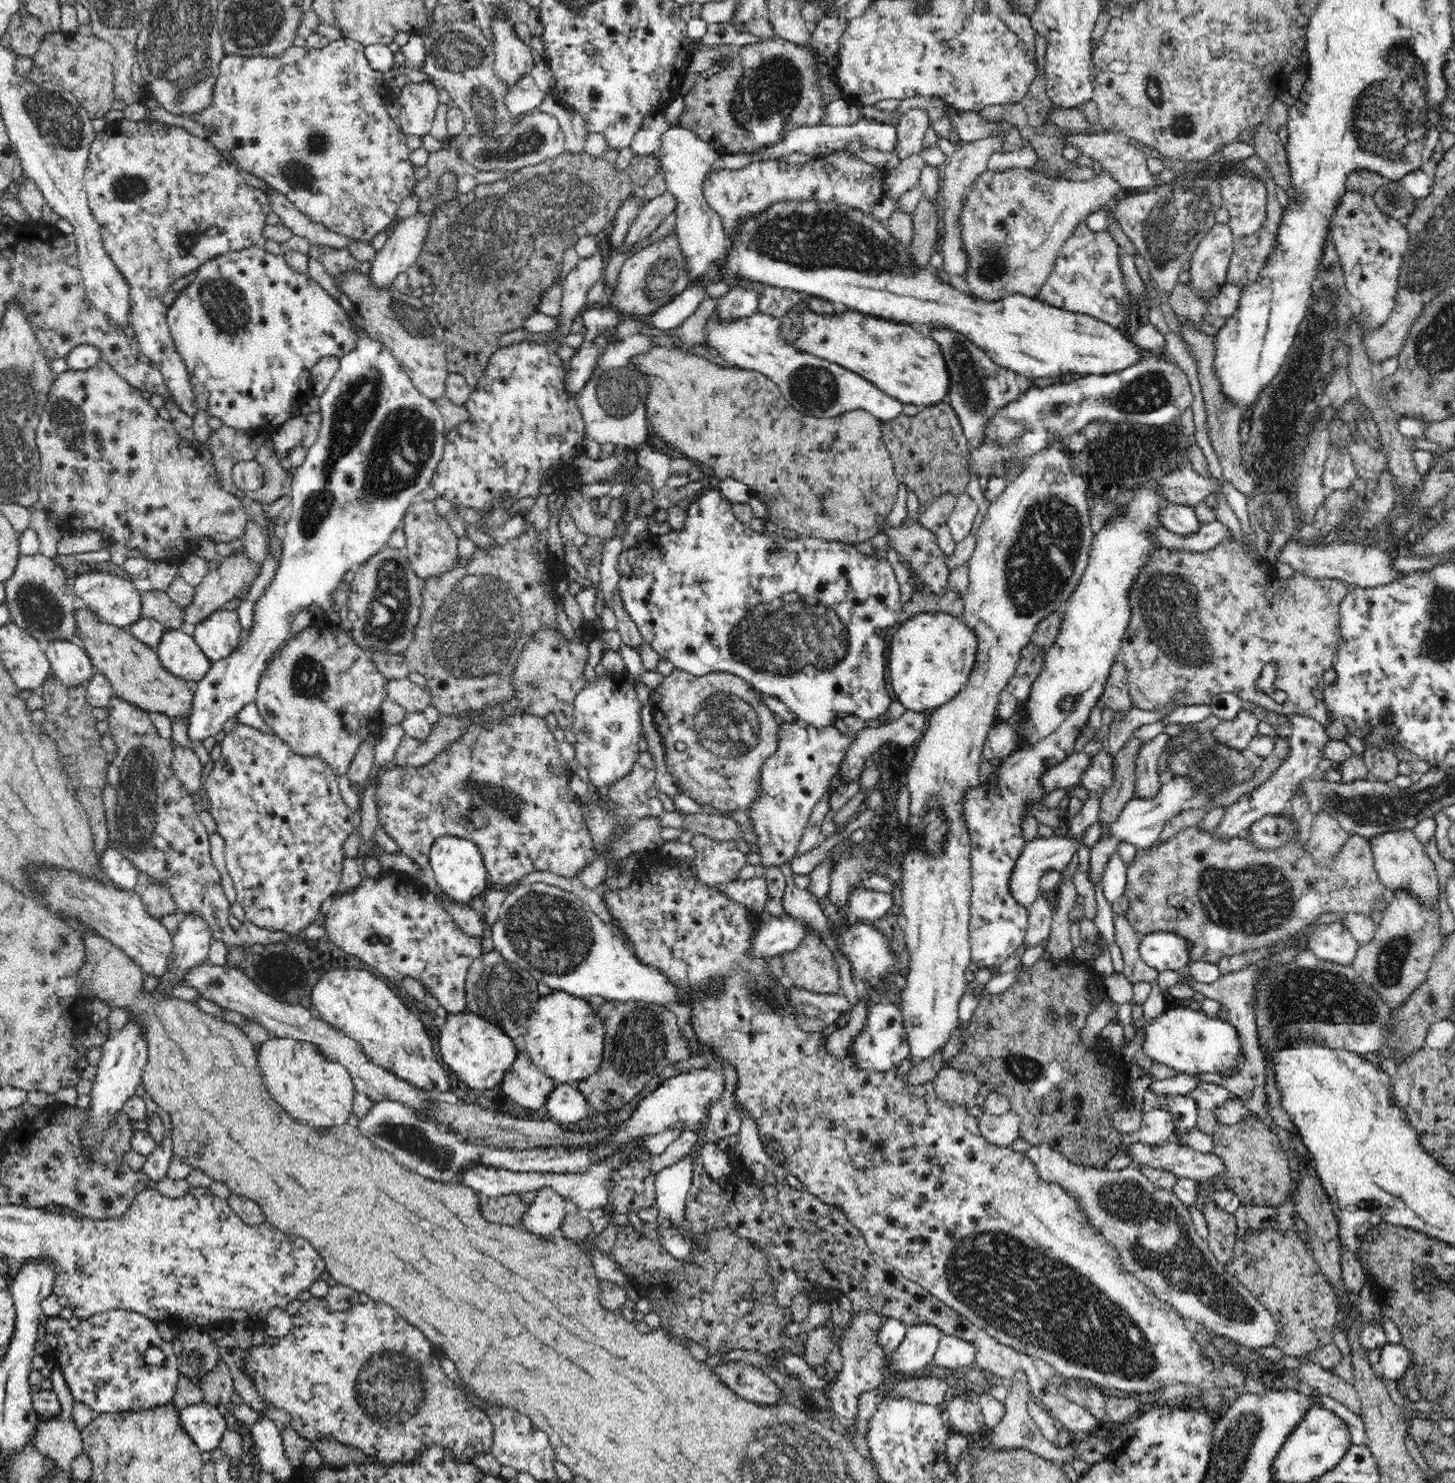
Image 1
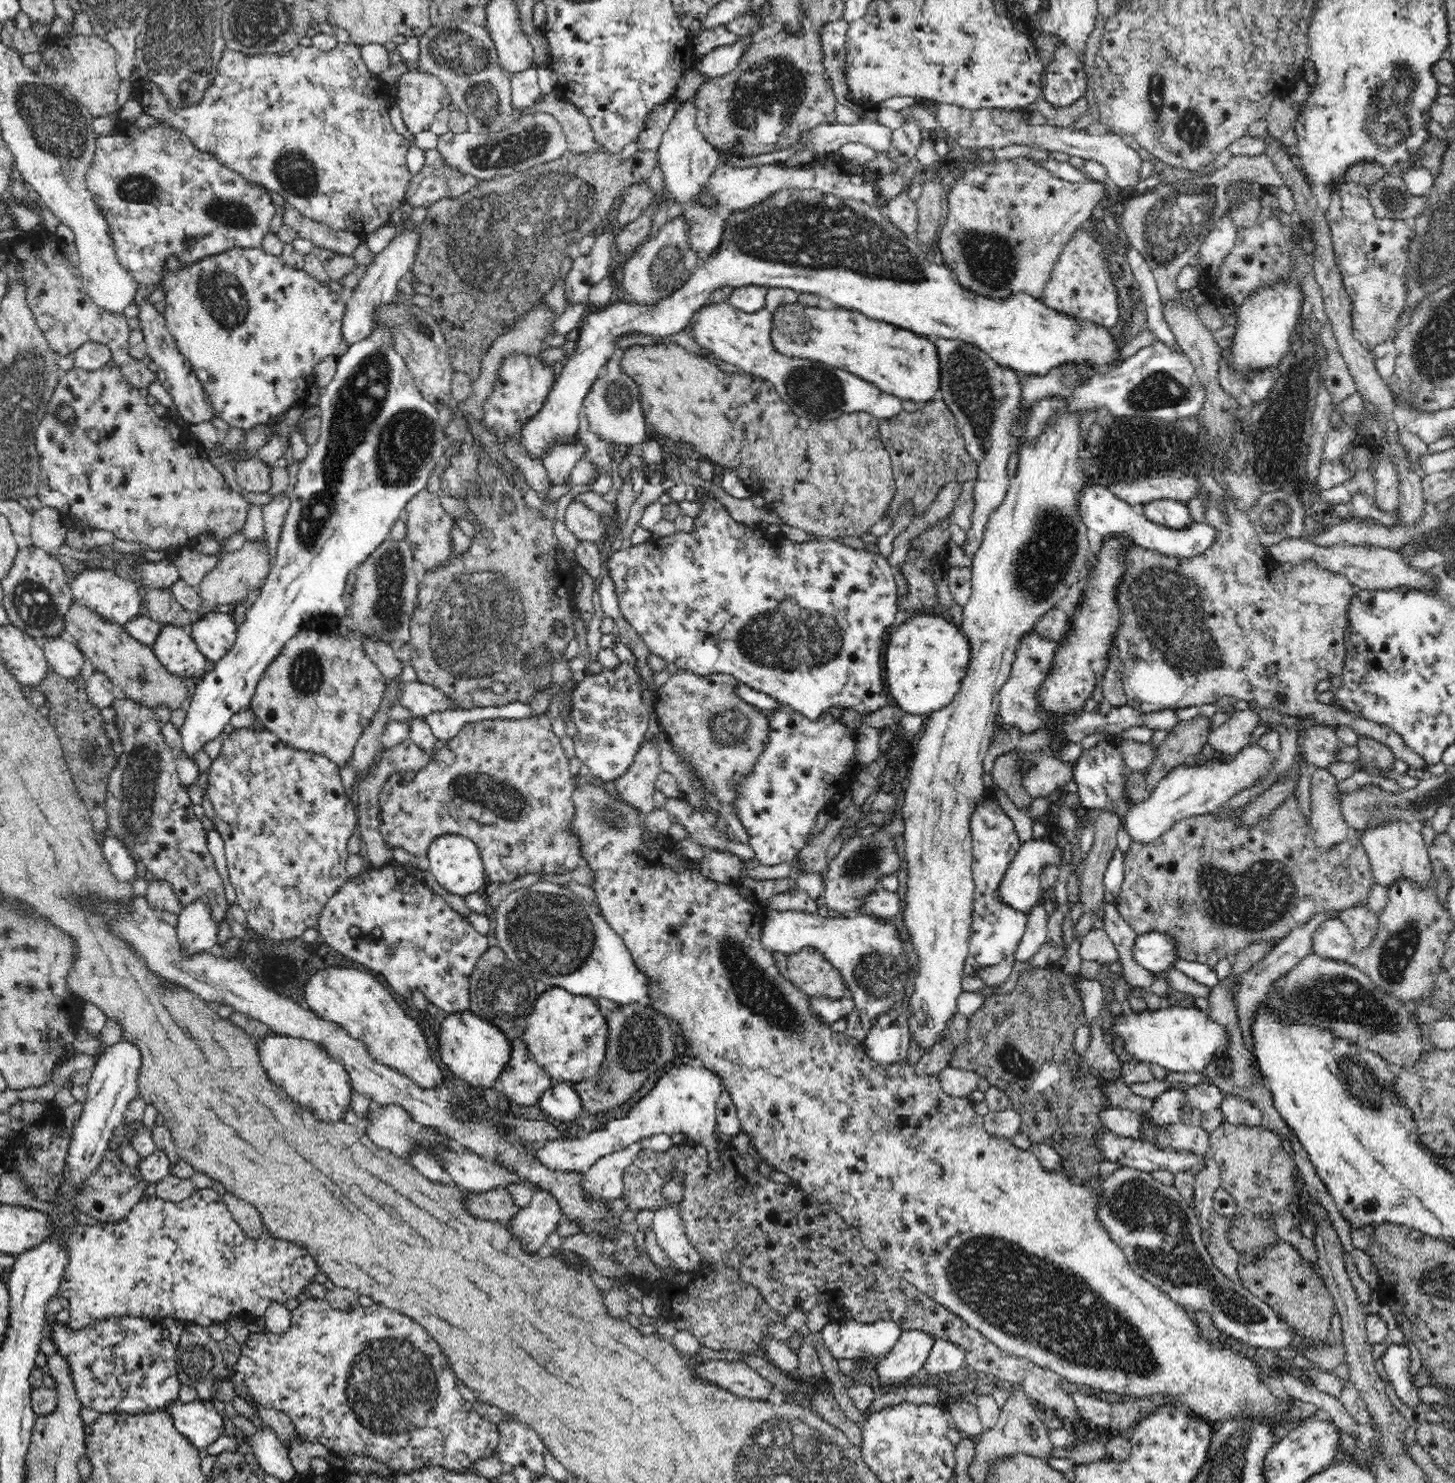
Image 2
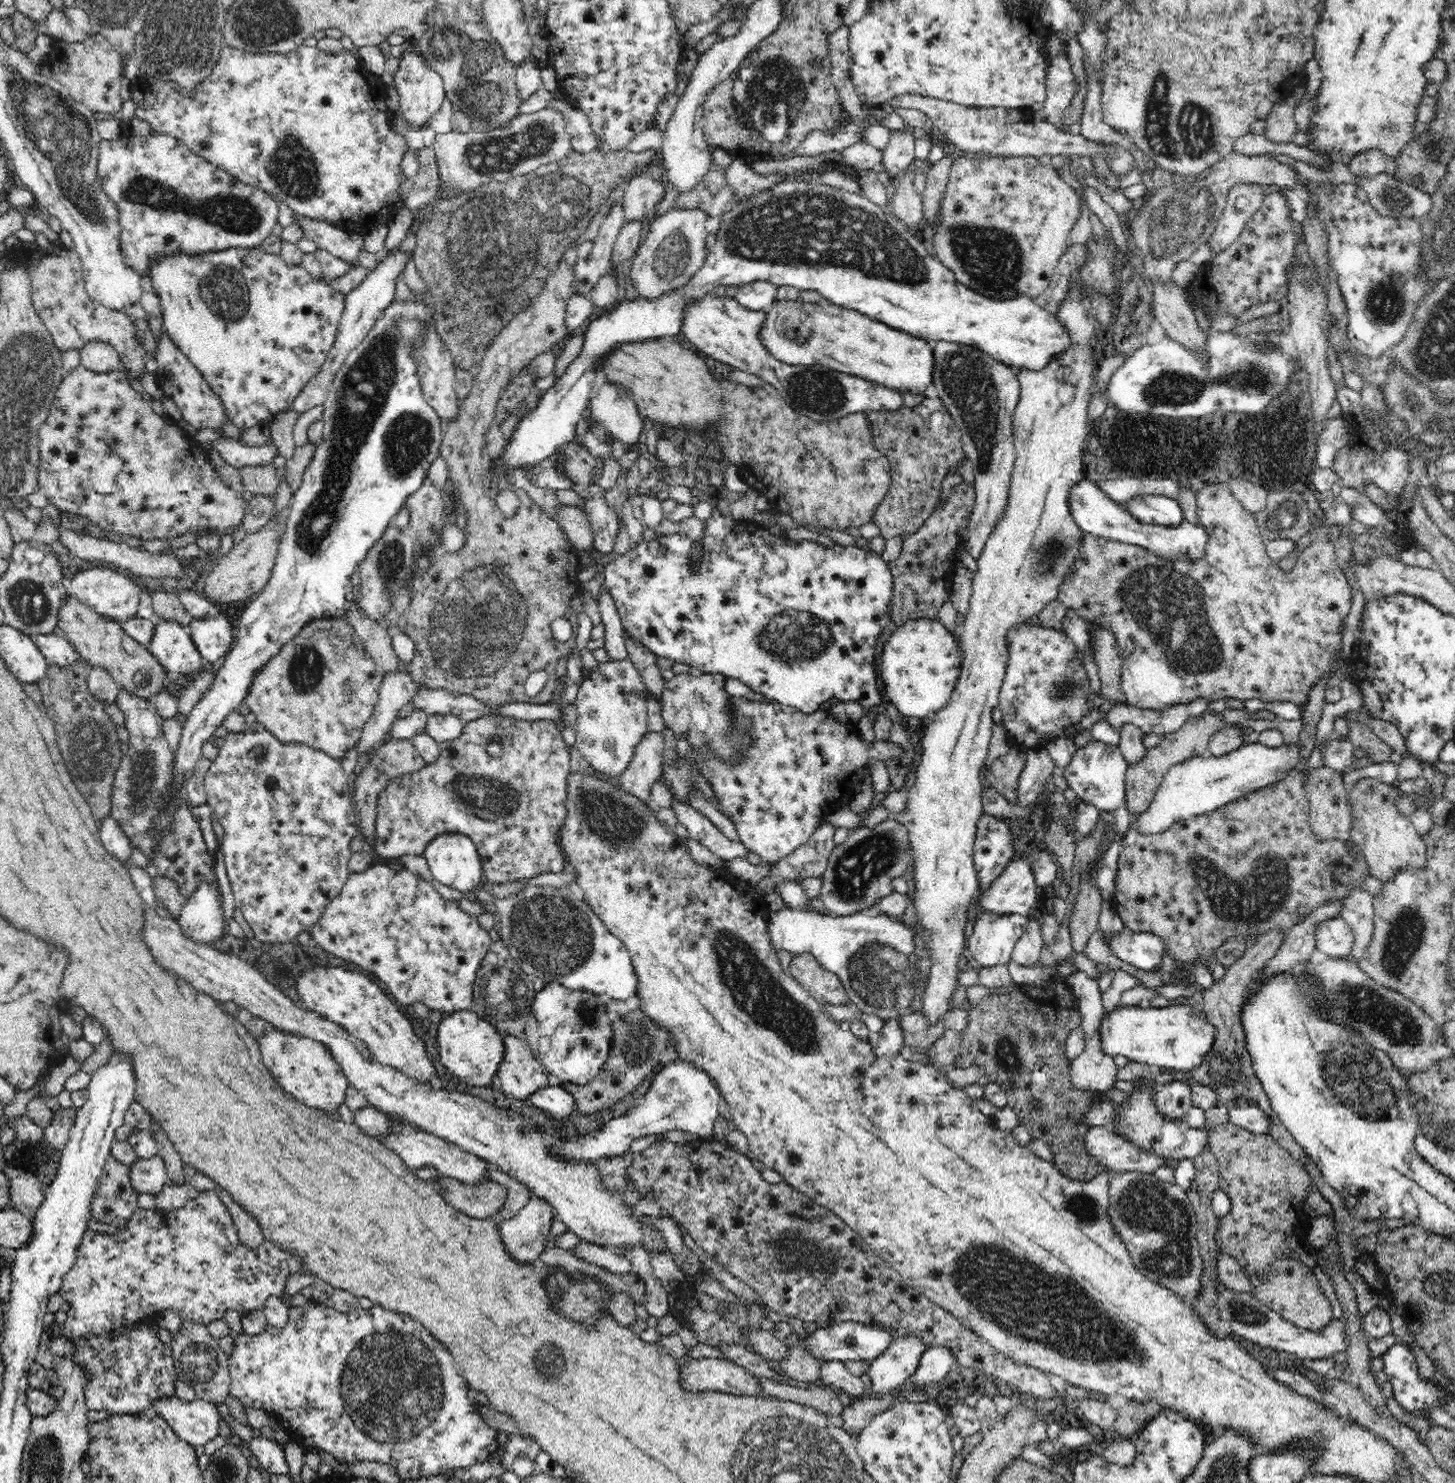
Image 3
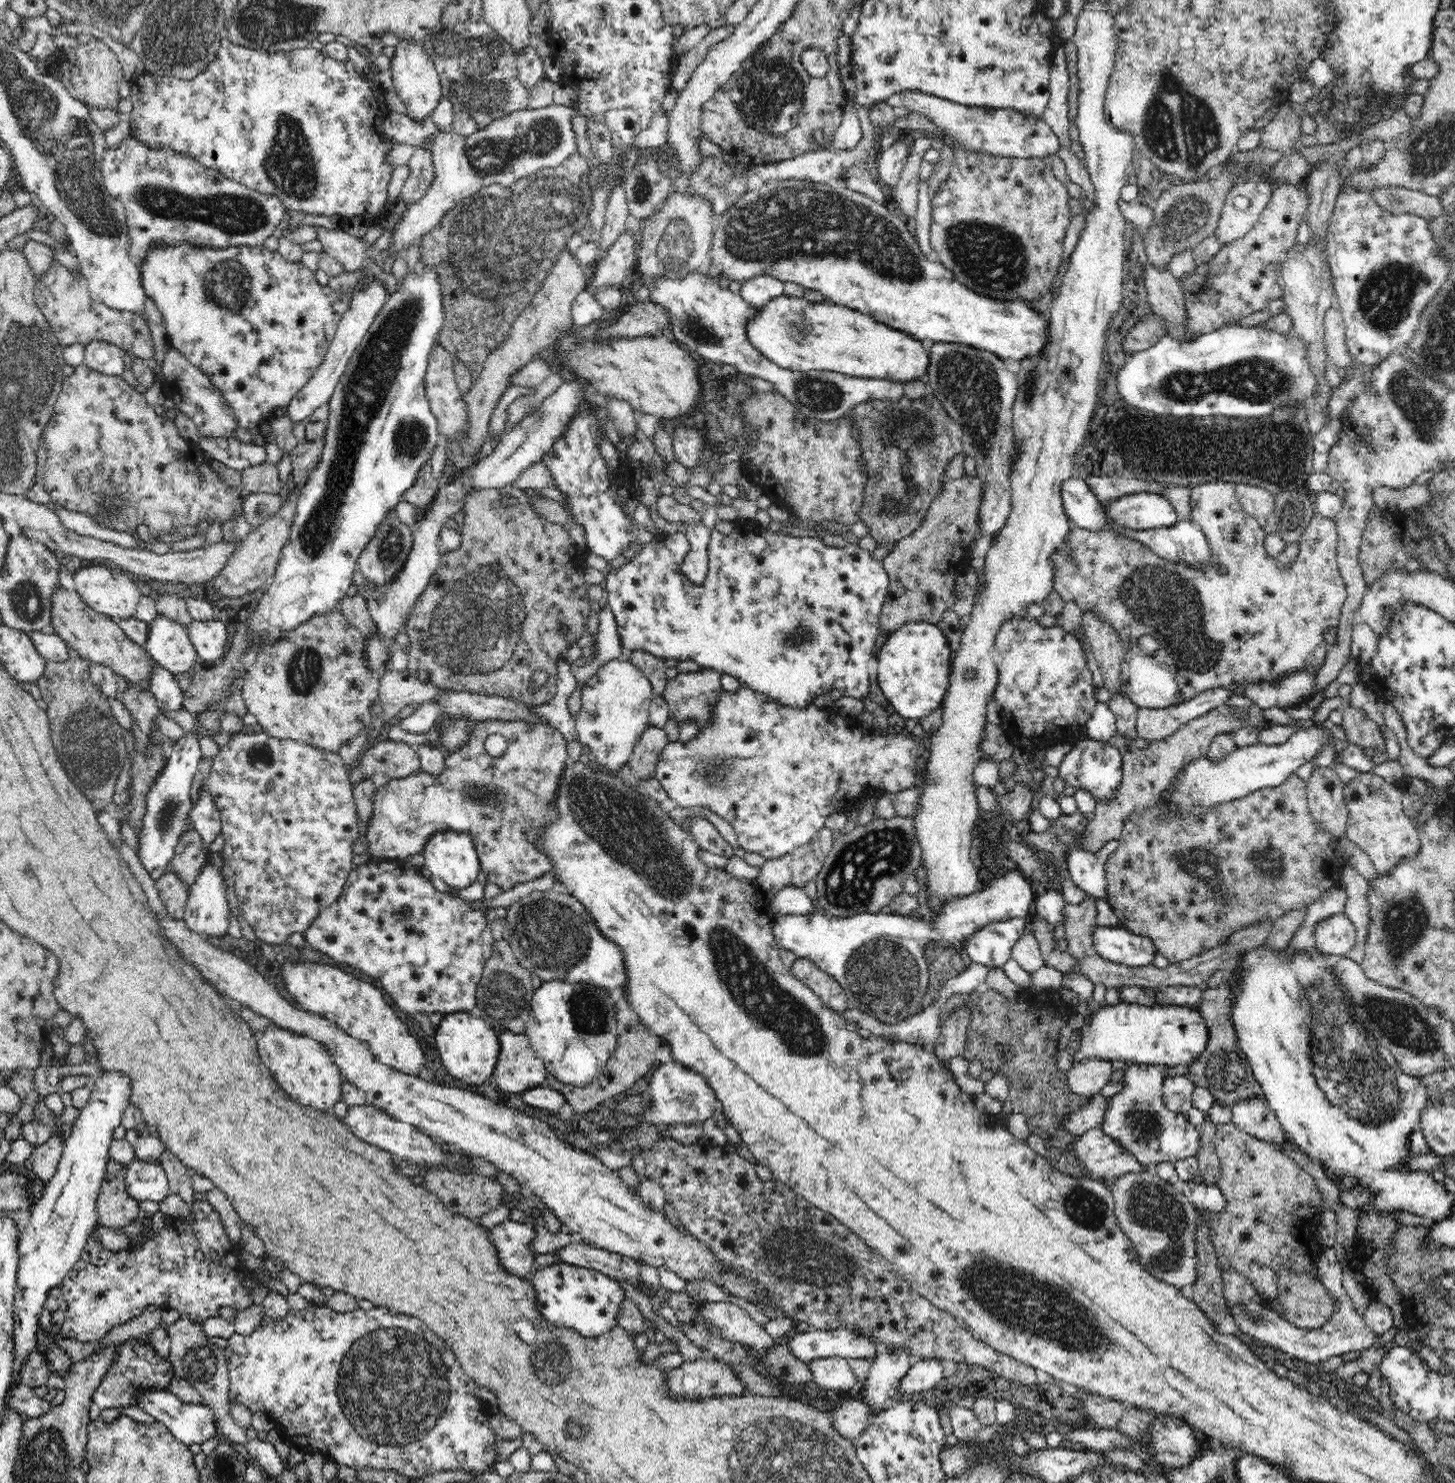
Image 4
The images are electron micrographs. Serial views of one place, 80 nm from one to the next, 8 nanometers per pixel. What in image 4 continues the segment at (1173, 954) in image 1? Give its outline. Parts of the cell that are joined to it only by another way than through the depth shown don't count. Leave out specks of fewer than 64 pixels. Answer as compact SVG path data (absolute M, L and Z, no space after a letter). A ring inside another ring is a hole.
M1096 925L1092 942L1096 954L1103 959L1132 967L1152 965L1157 952L1151 938L1132 934L1132 931L1122 927Z

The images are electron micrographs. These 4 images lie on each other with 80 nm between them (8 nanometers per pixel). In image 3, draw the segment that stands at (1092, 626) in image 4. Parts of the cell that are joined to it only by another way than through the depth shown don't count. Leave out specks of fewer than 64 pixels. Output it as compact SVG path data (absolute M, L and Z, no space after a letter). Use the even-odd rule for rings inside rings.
M1100 629L1096 638L1097 653L1094 661L1101 682L1101 693L1112 705L1126 702L1121 678L1123 676L1123 655L1117 637L1110 630Z

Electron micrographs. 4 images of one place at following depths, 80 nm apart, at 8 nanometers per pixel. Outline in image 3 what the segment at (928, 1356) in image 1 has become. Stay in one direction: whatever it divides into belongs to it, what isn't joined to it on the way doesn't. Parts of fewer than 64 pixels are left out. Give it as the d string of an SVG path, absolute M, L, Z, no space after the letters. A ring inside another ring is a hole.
M916 1334L900 1336L869 1362L867 1370L874 1396L889 1396L902 1386L919 1367L922 1353L928 1348Z

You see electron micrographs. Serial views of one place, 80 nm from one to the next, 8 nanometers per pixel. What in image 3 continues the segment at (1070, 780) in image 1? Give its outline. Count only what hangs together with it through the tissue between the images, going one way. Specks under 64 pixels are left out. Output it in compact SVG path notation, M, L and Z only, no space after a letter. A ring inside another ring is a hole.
M1048 749L1025 750L1025 765L1019 776L1016 792L1016 801L1020 806L1032 806L1036 804L1040 793L1044 792L1046 783L1052 776L1053 770L1057 769Z

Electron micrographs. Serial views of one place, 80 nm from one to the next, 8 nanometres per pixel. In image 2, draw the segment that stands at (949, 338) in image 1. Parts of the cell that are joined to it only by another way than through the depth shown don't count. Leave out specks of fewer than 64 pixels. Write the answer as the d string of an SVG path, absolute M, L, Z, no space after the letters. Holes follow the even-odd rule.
M938 338L935 342L940 363L940 394L957 420L957 427L964 437L968 454L978 465L974 480L974 514L972 526L961 547L972 556L980 549L989 519L1008 490L1008 460L1012 456L1012 440L1009 430L1013 418L1020 411L1022 387L1015 370L998 365L983 350L963 340Z

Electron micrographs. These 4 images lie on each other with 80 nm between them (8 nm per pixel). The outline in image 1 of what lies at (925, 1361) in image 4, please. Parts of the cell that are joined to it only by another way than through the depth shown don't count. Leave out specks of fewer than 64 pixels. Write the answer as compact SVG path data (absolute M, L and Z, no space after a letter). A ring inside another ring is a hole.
M944 1335L931 1363L947 1369L973 1367L976 1351L969 1342L956 1335Z

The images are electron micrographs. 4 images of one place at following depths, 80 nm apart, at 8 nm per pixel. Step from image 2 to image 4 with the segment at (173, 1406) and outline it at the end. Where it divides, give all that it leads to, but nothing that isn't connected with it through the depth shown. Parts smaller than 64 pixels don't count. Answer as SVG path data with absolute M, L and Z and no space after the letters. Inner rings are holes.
M158 1387L138 1391L135 1402L137 1402L135 1406L153 1416L156 1421L164 1423L177 1440L184 1444L202 1444L209 1438L216 1437L214 1421L217 1419L214 1416L214 1411L210 1409L207 1403L206 1405L186 1403L169 1388L162 1389Z

